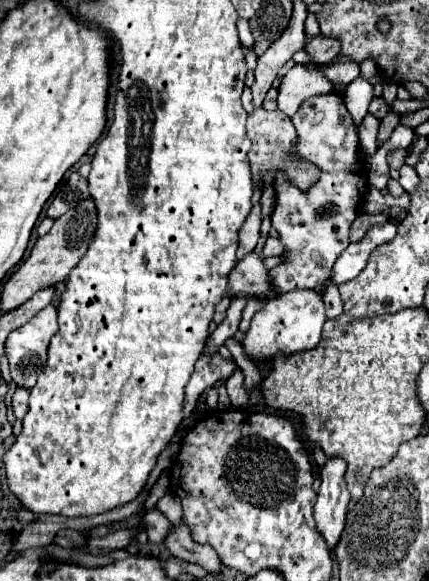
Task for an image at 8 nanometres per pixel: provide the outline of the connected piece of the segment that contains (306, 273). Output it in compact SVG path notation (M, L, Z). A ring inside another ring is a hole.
M326 93L306 99L292 117L296 129L296 149L292 155L314 163L322 175L306 191L290 185L290 179L282 173L276 175L276 205L272 211L272 227L278 229L280 241L284 241L284 263L270 269L272 285L278 293L294 289L314 289L318 283L330 279L336 257L348 247L348 229L356 219L358 207L364 201L368 189L368 173L364 161L358 157L358 133L352 125L352 117L344 105L342 95Z

